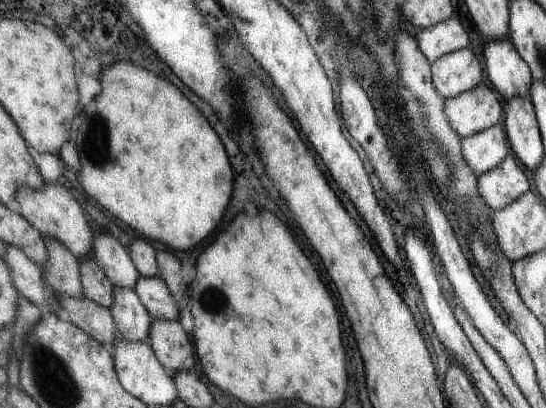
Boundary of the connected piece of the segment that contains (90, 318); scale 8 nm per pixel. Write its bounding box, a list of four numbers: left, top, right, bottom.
[58,295,117,348]

